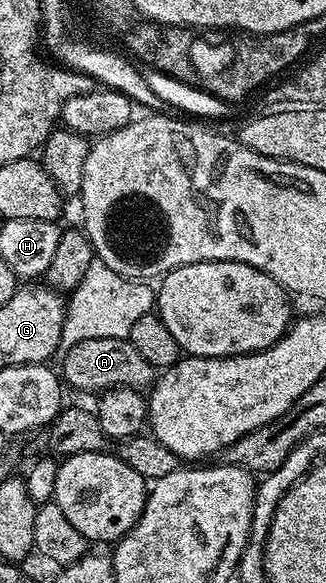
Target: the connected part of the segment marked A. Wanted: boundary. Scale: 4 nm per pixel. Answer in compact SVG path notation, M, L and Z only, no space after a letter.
M111 337L110 339L82 339L82 343L74 343L63 350L64 369L62 377L76 389L84 393L99 395L106 389L139 389L147 390L154 381L154 370L127 339Z

